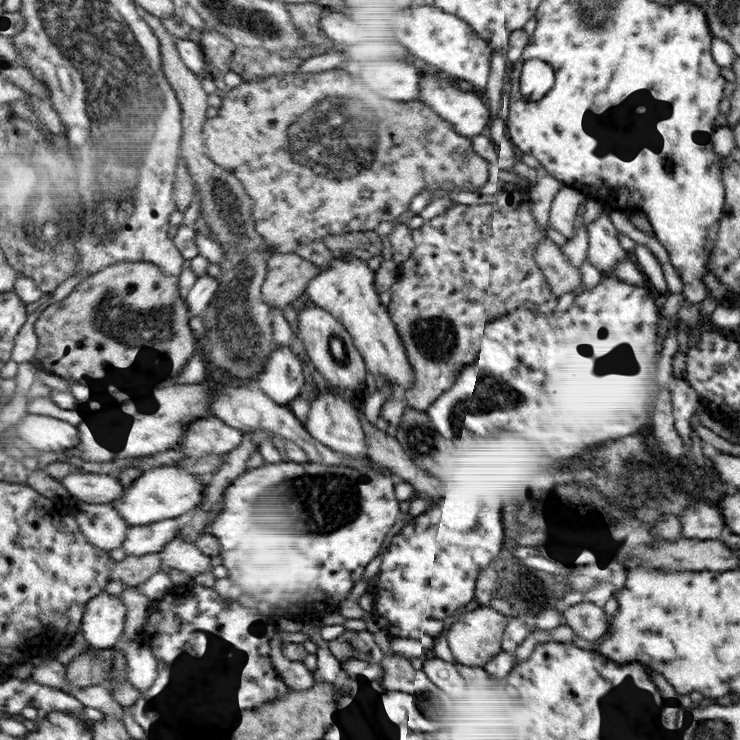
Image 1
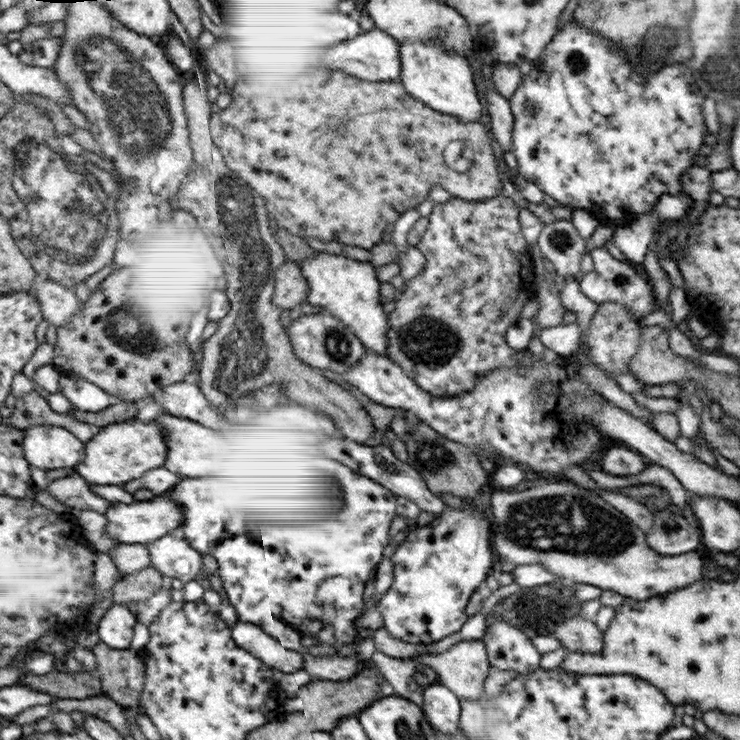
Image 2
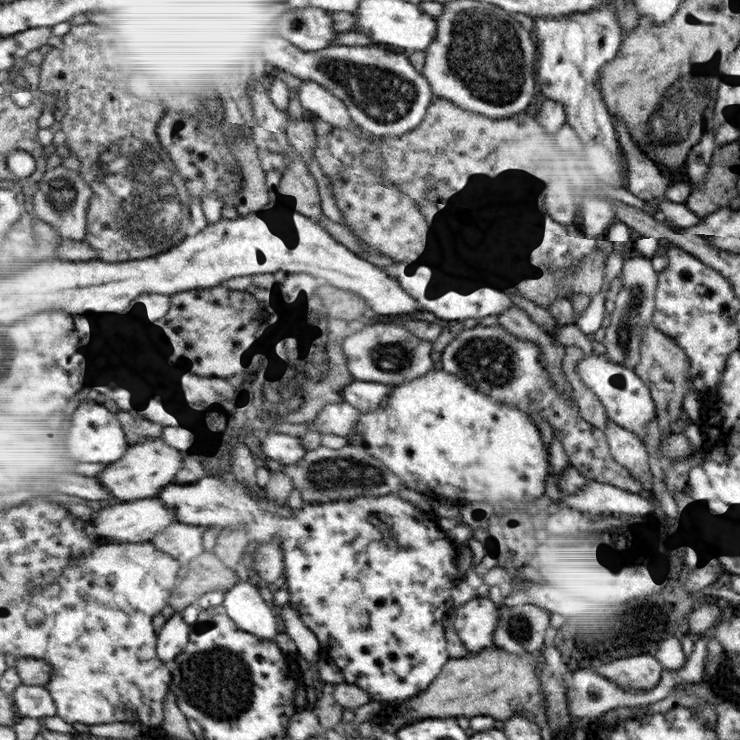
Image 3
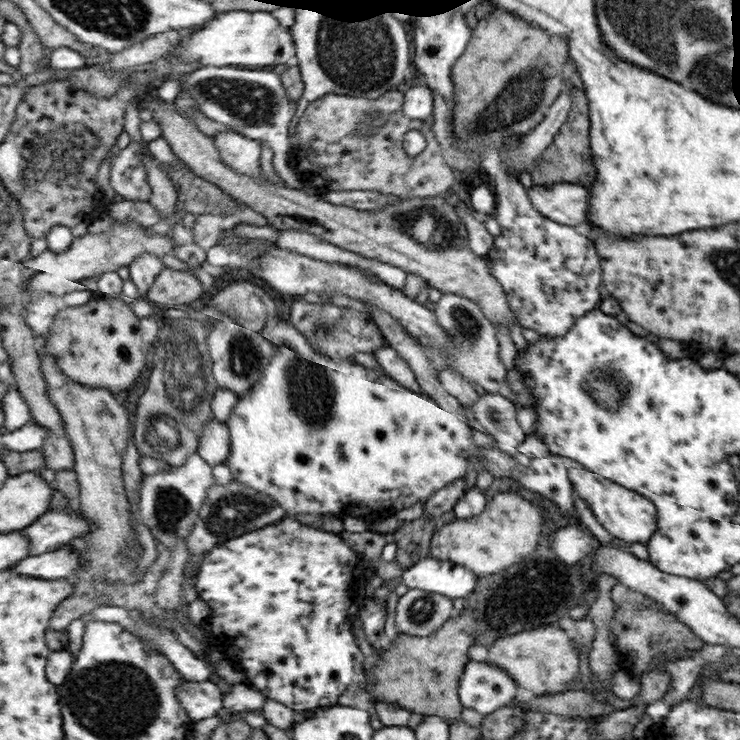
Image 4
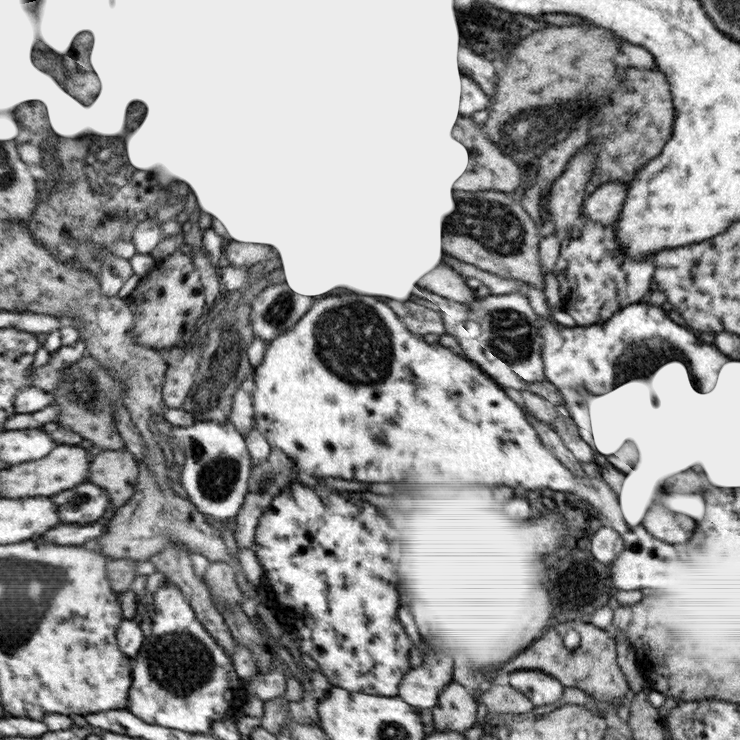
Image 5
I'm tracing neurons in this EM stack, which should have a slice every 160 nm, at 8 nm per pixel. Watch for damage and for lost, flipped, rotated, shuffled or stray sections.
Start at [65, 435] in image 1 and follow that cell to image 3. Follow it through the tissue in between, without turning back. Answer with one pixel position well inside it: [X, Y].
[95, 435]

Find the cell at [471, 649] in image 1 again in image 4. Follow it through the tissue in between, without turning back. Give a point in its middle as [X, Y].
[432, 735]

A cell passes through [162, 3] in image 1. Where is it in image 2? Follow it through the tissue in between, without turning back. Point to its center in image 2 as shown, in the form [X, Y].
[141, 2]

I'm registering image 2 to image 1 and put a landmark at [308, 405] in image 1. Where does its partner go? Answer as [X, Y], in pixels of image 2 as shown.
[306, 399]

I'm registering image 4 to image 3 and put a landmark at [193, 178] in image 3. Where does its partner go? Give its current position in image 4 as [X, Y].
[36, 195]

